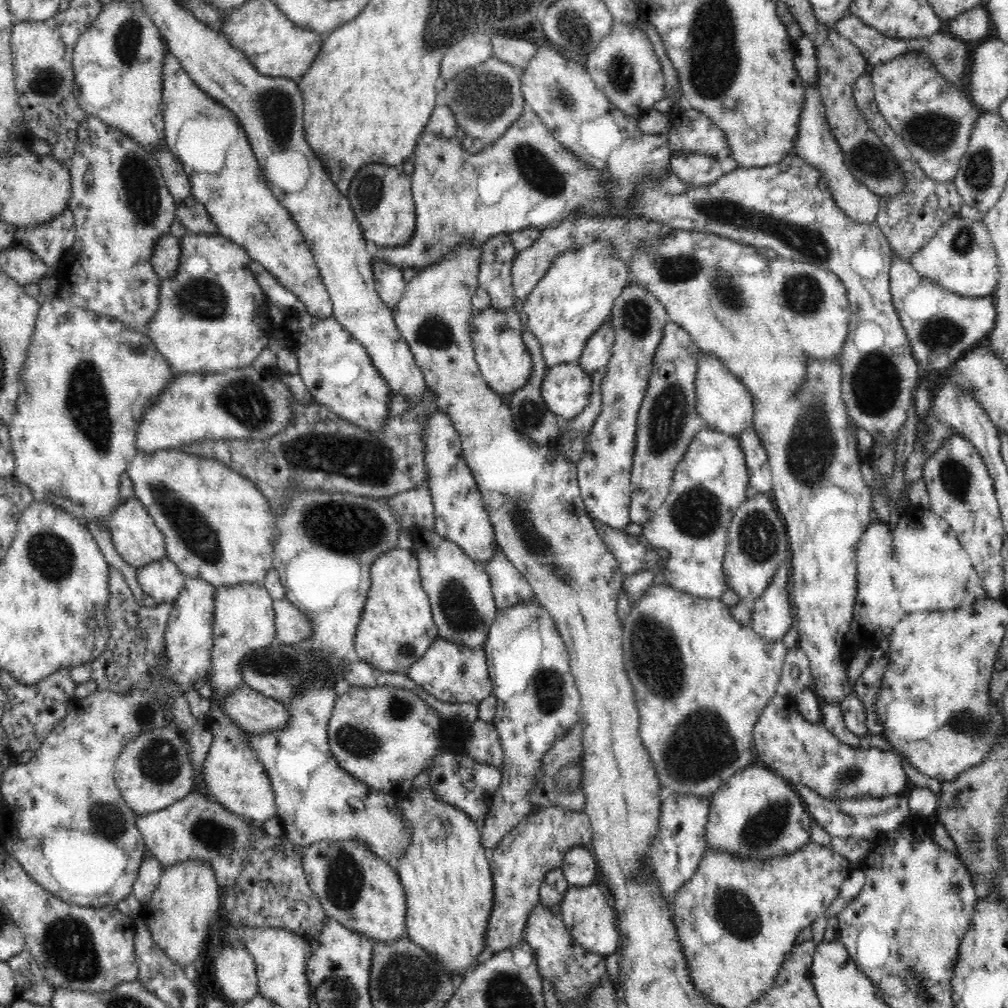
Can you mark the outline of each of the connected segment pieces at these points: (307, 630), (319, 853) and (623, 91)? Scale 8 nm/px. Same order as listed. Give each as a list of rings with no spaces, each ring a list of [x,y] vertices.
[[[288,599],[273,600],[276,640],[287,645],[303,645],[312,636],[311,621]]]
[[[355,840],[314,842],[303,847],[302,866],[310,888],[320,898],[329,918],[333,918],[350,930],[367,936],[376,942],[398,942],[404,936],[406,926],[406,893],[400,877],[387,862],[378,858],[364,843]]]
[[[614,20],[608,37],[596,46],[596,50],[587,54],[586,68],[596,86],[609,98],[613,106],[628,117],[639,117],[666,96],[663,69],[647,35],[620,20]]]

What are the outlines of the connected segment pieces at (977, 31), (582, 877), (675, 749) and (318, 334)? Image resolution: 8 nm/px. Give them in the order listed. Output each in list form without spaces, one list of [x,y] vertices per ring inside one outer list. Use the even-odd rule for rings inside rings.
[[[984,5],[976,6],[950,21],[950,35],[962,41],[985,41],[993,35],[993,26]]]
[[[574,846],[564,856],[561,864],[569,886],[590,886],[596,880],[596,860],[593,851],[583,846]]]
[[[654,581],[644,596],[639,598],[632,607],[630,614],[623,623],[624,668],[632,683],[636,707],[640,713],[640,737],[644,748],[650,753],[656,769],[656,777],[660,779],[660,788],[664,793],[689,794],[697,797],[710,797],[719,786],[734,776],[736,772],[756,762],[752,756],[753,728],[768,701],[777,693],[777,686],[783,671],[783,664],[788,648],[782,641],[772,642],[762,638],[751,626],[742,626],[731,614],[730,605],[725,605],[721,599],[700,598],[671,587],[665,582]]]
[[[292,307],[281,309],[284,312],[282,333],[285,344],[296,351],[298,374],[313,402],[327,406],[332,412],[368,432],[382,430],[391,416],[388,402],[392,398],[392,389],[380,371],[374,367],[364,345],[333,316],[320,319],[306,310]]]

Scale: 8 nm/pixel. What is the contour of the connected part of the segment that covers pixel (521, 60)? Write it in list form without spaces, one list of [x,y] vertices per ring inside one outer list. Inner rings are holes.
[[[492,36],[493,57],[508,62],[520,74],[526,70],[528,61],[536,54],[538,46],[522,40],[522,38],[508,38],[508,36]]]

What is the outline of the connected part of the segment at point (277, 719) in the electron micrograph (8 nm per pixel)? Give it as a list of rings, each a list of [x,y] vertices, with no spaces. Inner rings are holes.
[[[248,685],[238,686],[222,700],[224,713],[249,734],[284,730],[292,715],[279,700],[270,698]]]

